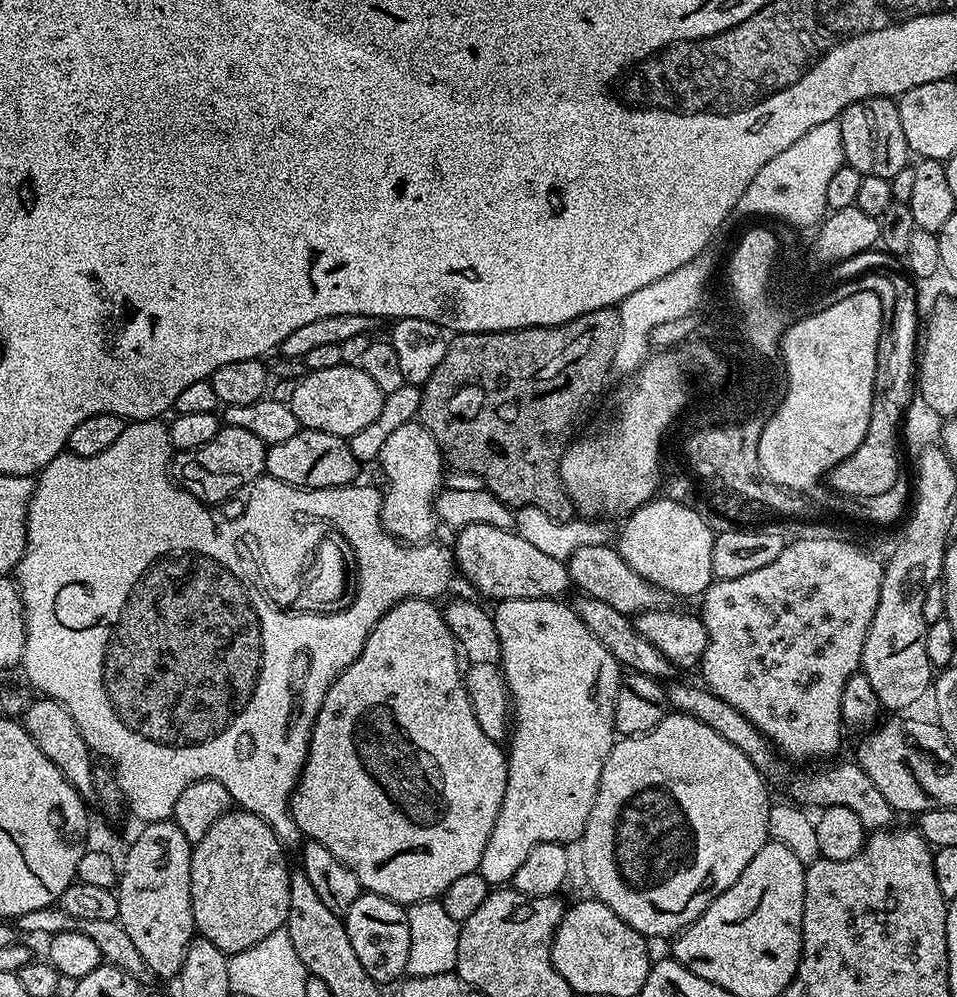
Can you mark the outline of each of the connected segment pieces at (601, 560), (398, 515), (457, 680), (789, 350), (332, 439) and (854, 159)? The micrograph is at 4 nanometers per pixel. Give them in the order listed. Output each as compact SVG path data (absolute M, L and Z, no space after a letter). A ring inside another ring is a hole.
M581 544L571 549L566 560L572 583L581 588L585 597L593 596L598 602L607 602L614 610L625 614L639 614L654 610L669 611L674 597L666 590L646 582L642 574L634 574L630 566L620 557L619 551L608 544ZM572 555L572 557L570 557Z
M413 422L406 426L398 426L386 438L386 446L382 446L378 467L384 471L388 479L388 492L383 493L380 506L380 517L384 528L392 536L405 544L422 544L433 539L438 529L437 500L442 492L446 456L440 444L430 434L425 424Z
M409 599L394 605L376 623L356 661L336 677L330 690L326 690L326 698L312 727L308 761L304 763L304 771L300 774L300 783L296 785L290 805L292 817L298 822L301 833L309 840L322 842L322 846L326 846L326 850L330 850L338 862L342 862L355 874L363 891L390 898L395 904L405 906L443 897L450 882L462 878L462 874L470 874L479 869L508 781L508 757L505 749L497 741L486 738L482 726L478 726L478 718L474 718L474 706L468 697L468 688L464 685L465 673L462 668L460 672L461 653L458 651L456 636L444 621L443 611L434 605L432 600Z
M856 292L834 305L826 305L819 309L820 312L812 312L801 315L795 323L783 329L782 341L782 361L784 360L784 372L786 377L787 388L785 397L782 398L777 407L771 409L772 417L764 420L764 429L758 438L758 458L765 476L772 483L777 484L779 488L790 488L794 492L804 492L809 488L817 487L819 478L827 477L834 466L838 466L846 458L850 458L850 454L854 454L854 450L858 450L858 446L862 442L862 438L866 438L866 430L870 426L870 414L872 413L872 399L878 391L878 368L876 372L876 363L881 363L882 348L880 352L880 331L885 331L886 322L882 318L882 302L878 302L878 294L873 292Z
M301 430L286 442L268 445L265 473L278 482L286 482L299 488L342 488L357 479L358 461L350 450L347 439L322 430Z
M875 96L859 100L849 106L838 119L847 167L857 168L861 176L886 178L890 181L894 174L898 174L898 170L909 167L910 153L906 133L902 131L902 118L895 99Z

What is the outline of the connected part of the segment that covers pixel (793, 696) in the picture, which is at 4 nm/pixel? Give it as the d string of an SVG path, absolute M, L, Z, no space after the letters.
M808 536L805 540L794 541L793 544L791 541L785 543L782 554L778 554L774 562L762 566L762 570L750 570L750 574L742 574L742 578L713 579L711 586L704 591L699 604L698 615L704 621L708 635L706 654L700 659L698 665L698 672L704 675L703 687L744 715L768 741L771 741L773 748L781 757L789 756L792 760L812 760L808 762L824 762L835 757L832 755L840 748L842 692L849 678L861 671L860 659L868 633L870 592L868 596L867 550L851 544L848 540L835 540L832 536Z

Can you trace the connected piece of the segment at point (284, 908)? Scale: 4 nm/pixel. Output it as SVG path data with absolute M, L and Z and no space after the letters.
M230 810L214 826L206 838L202 838L192 849L190 862L190 894L196 932L225 954L241 952L254 942L262 942L266 934L281 931L287 925L290 910L290 867L284 861L285 845L274 834L274 830L253 812Z

